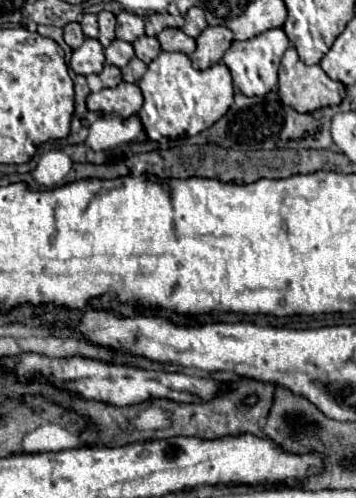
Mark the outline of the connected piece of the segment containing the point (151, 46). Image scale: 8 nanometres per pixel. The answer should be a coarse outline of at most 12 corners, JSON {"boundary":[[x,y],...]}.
{"boundary":[[140,36],[134,44],[142,62],[152,62],[160,52],[160,42]]}

